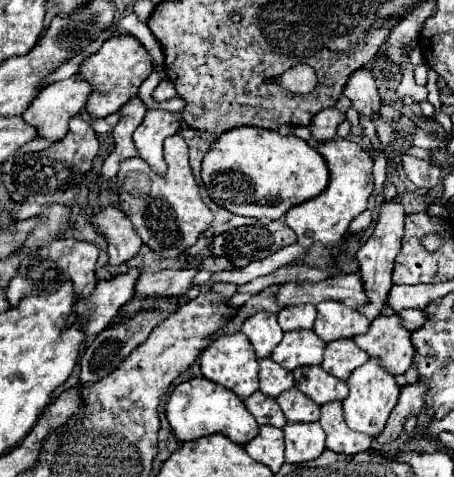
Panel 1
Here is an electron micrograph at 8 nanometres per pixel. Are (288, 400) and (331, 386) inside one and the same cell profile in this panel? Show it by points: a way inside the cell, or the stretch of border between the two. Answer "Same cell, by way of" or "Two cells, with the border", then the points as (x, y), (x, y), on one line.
Two cells, with the border (294, 386), (320, 406)

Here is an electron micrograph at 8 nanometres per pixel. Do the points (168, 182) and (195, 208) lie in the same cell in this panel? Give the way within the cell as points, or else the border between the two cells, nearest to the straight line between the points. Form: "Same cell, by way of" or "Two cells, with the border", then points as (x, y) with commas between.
Same cell, by way of (177, 200)

